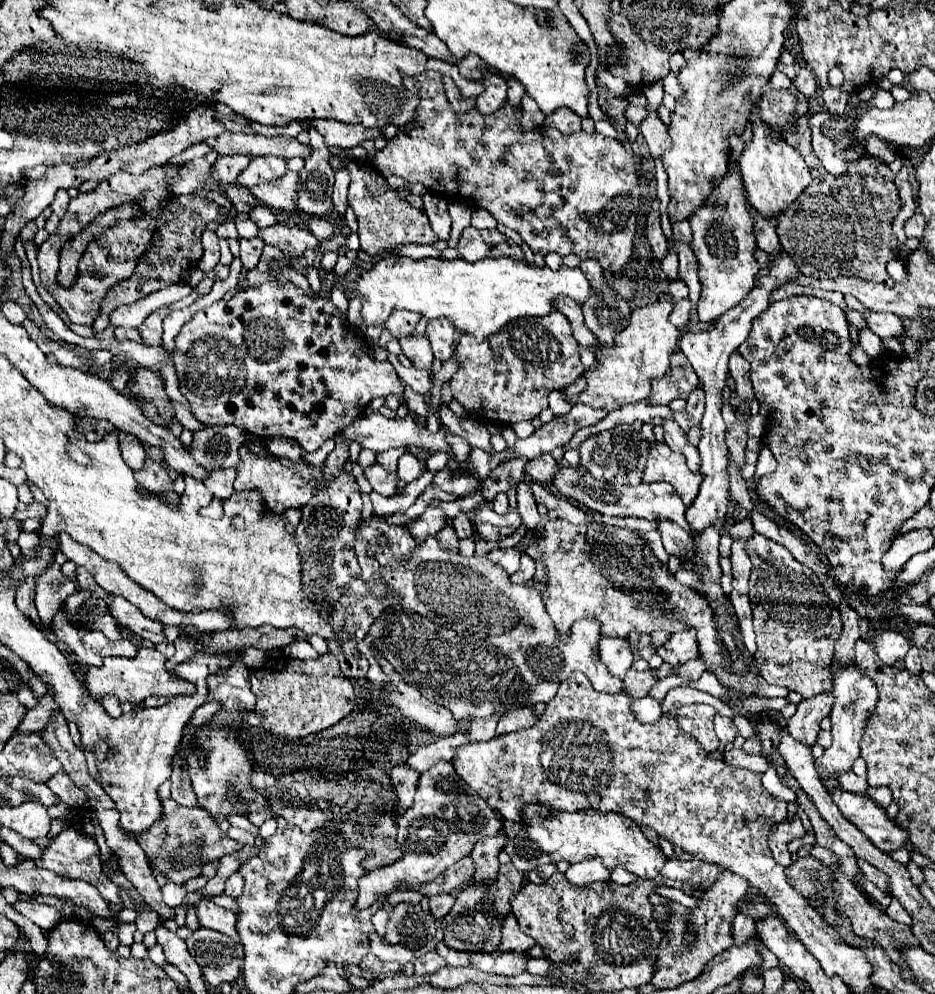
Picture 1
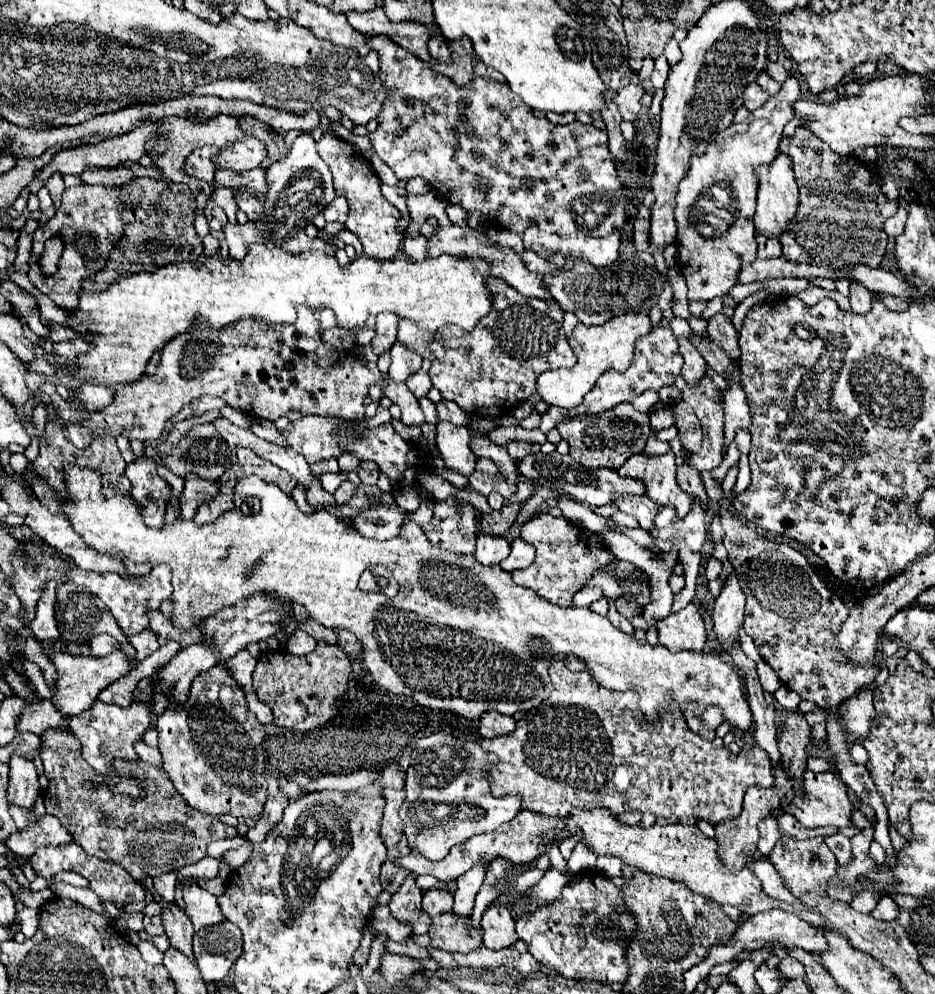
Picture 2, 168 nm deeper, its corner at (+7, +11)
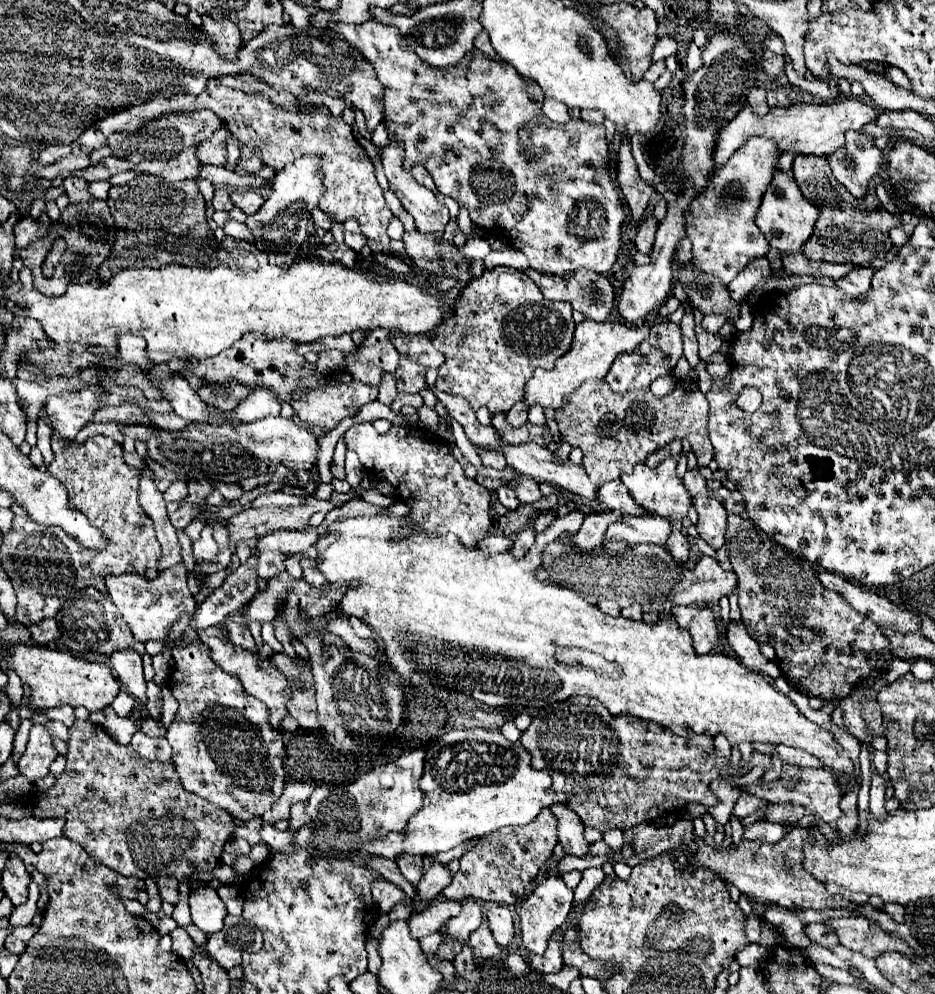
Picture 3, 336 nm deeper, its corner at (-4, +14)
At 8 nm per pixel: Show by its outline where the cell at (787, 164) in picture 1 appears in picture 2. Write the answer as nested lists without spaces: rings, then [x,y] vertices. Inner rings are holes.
[[[779,153],[771,165],[763,165],[757,169],[757,177],[759,177],[759,191],[757,191],[755,231],[765,237],[779,237],[787,231],[787,225],[797,215],[797,205],[799,205],[799,199],[797,199],[799,193],[797,193],[797,183],[791,169],[791,159]]]

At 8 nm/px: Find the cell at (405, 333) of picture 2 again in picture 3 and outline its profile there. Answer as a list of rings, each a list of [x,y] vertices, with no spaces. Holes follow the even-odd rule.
[[[396,330],[392,332],[392,342],[402,356],[412,356],[426,368],[438,369],[445,361],[443,354],[433,347],[430,336],[426,334],[404,334]]]

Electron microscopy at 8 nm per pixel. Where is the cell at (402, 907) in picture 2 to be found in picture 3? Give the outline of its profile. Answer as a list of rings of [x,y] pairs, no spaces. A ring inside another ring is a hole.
[[[424,856],[424,874],[418,888],[418,898],[420,900],[434,900],[452,880],[452,874],[448,872],[446,866],[436,862],[432,856]]]

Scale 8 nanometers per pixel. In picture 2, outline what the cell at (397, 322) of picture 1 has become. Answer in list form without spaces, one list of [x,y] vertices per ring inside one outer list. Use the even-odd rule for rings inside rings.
[[[381,313],[377,315],[377,329],[375,329],[375,337],[371,339],[371,349],[377,357],[389,353],[389,349],[395,343],[395,333],[397,333],[397,321],[399,317],[393,313]]]

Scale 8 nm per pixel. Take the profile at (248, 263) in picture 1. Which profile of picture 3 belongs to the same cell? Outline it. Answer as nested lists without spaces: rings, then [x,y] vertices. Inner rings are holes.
[[[228,220],[228,222],[224,224],[224,234],[230,236],[230,238],[236,238],[236,240],[252,242],[252,232],[250,232],[250,228],[248,228],[244,222],[238,222],[238,220]]]

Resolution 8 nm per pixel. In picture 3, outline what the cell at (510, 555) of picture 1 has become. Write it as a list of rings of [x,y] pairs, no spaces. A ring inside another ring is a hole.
[[[486,536],[482,542],[480,542],[480,550],[486,554],[486,556],[494,556],[494,554],[500,554],[500,552],[508,552],[512,550],[512,540],[508,536]]]

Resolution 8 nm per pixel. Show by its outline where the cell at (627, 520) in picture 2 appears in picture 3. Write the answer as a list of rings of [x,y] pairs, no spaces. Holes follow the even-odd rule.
[[[612,510],[588,514],[584,518],[582,528],[574,534],[574,542],[580,548],[600,548],[608,526],[614,522],[620,522],[620,520],[622,520],[622,512],[612,512]]]

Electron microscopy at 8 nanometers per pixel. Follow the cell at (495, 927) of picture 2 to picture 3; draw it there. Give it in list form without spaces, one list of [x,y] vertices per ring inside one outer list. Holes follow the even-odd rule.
[[[492,904],[486,908],[486,922],[498,942],[498,946],[506,948],[508,944],[514,942],[514,920],[512,920],[512,912],[506,906],[500,904]]]

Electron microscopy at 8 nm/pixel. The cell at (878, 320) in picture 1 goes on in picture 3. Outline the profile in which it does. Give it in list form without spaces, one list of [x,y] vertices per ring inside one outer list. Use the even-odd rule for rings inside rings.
[[[868,266],[868,268],[858,268],[854,272],[850,272],[846,278],[842,280],[836,280],[836,284],[852,298],[860,298],[868,292],[870,288],[870,280],[872,280],[872,274],[874,270]]]

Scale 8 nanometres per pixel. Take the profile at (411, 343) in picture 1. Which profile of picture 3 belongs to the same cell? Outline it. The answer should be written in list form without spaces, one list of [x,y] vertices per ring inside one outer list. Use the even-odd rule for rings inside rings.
[[[402,356],[400,364],[396,368],[396,384],[400,392],[408,392],[408,394],[416,394],[426,386],[426,370],[424,366],[420,366],[414,358],[410,356]]]

